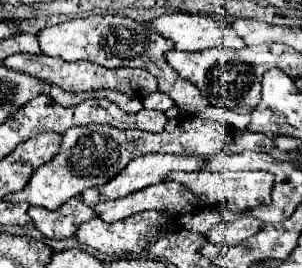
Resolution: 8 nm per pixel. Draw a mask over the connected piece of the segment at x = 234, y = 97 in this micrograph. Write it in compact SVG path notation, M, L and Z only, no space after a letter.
M246 46L246 48L242 48L242 50L224 50L224 48L208 48L208 50L200 50L200 52L180 52L180 50L170 50L170 52L166 52L164 54L166 56L166 62L180 74L180 78L182 80L190 80L198 90L200 90L200 94L212 104L212 106L222 106L222 108L230 108L230 110L238 110L238 108L246 108L246 110L254 110L256 106L258 106L258 102L260 102L260 82L262 82L262 76L264 76L264 72L268 70L268 68L272 68L272 66L278 66L280 62L282 62L282 68L286 68L284 66L284 60L278 60L280 56L278 54L274 54L272 52L272 48L270 46Z

